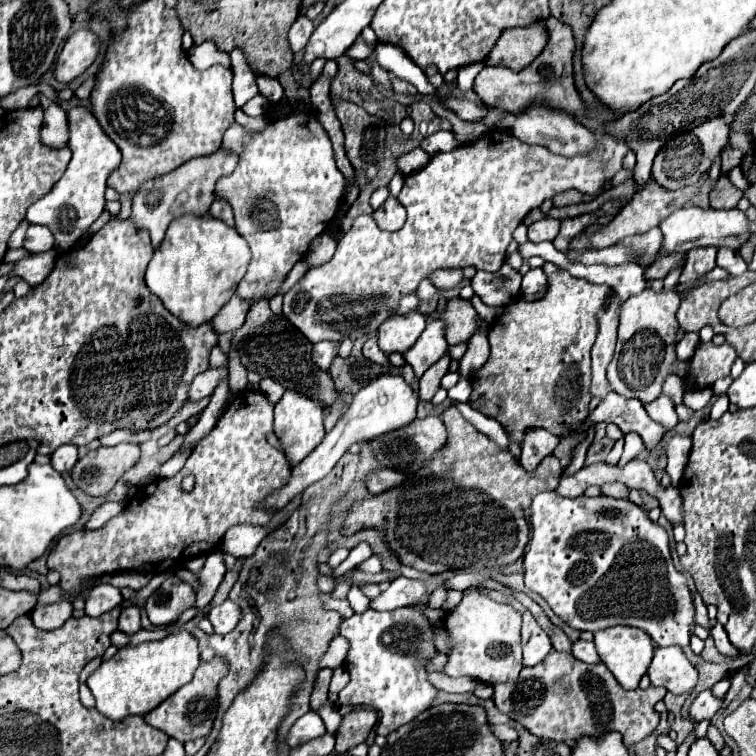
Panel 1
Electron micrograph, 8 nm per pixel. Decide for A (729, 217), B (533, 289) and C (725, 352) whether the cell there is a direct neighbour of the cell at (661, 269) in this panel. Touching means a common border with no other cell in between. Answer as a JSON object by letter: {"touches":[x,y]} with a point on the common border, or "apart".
{"A":{"touches":[671,253]},"B":"apart","C":"apart"}

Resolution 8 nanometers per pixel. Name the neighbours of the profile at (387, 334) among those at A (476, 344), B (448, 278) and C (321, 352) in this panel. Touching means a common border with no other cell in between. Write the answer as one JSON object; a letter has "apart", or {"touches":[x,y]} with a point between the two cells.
{"A":"apart","B":"apart","C":"apart"}

